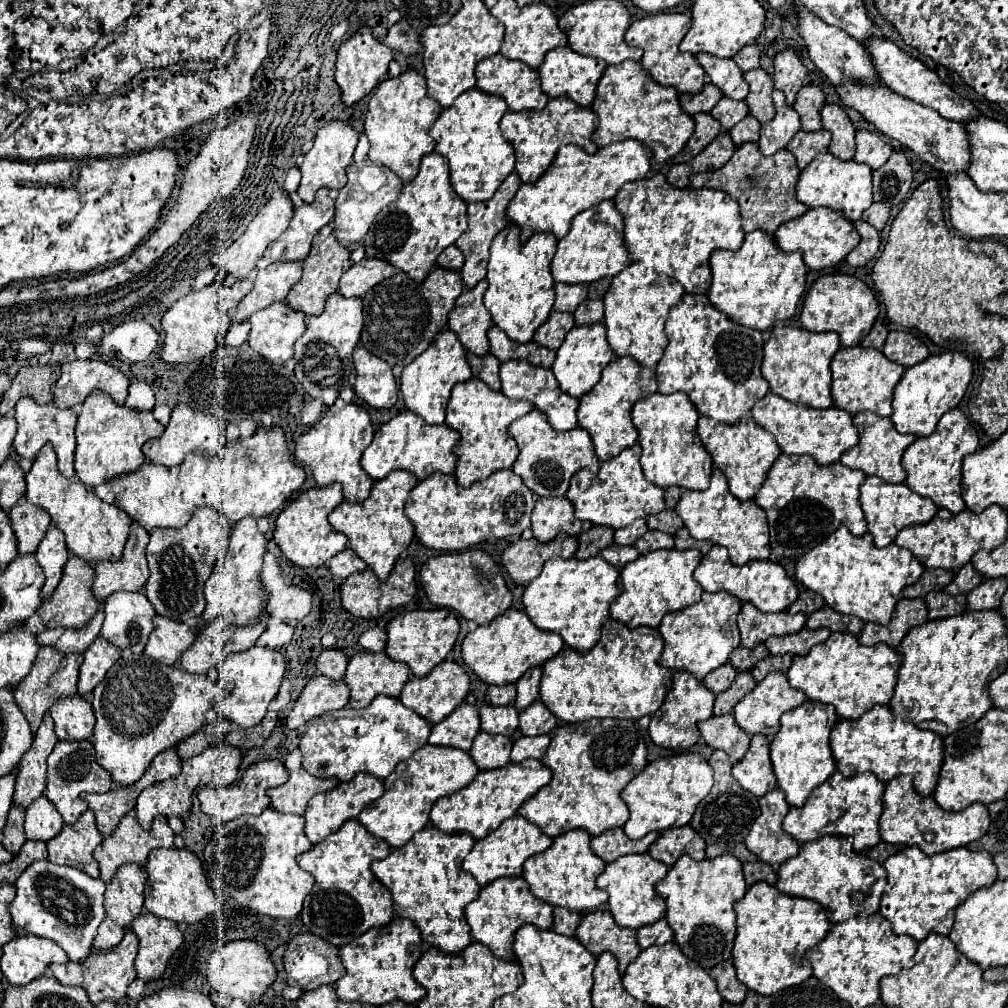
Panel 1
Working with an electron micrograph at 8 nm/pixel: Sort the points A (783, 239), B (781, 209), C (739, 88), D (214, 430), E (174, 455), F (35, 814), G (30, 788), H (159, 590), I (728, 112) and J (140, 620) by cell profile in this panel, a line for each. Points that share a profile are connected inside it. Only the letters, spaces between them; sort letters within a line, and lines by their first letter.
A
B
C
D E
F
G
H
I
J

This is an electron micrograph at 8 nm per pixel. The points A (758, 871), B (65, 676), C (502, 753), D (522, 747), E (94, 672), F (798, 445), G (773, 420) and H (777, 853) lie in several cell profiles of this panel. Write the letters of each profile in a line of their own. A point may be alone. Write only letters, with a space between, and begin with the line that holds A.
A
B
C
D
E
F G
H

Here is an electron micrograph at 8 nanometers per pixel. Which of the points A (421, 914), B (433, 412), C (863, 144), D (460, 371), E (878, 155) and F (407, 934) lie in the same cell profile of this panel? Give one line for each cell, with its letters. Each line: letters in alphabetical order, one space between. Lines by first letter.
A
B D
C E
F

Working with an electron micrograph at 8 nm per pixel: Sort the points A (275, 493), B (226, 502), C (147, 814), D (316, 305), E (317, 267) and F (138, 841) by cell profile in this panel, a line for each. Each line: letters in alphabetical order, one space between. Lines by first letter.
A B
C
D E
F

